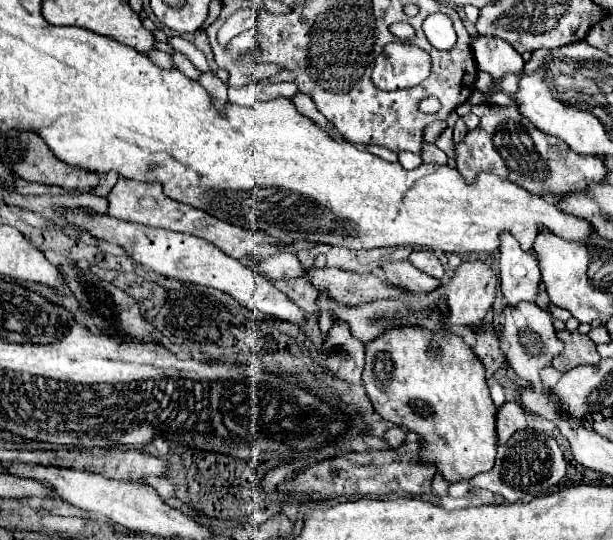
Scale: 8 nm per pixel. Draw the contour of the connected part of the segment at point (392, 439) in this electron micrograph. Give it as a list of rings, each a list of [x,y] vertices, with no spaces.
[[[393,426],[391,430],[387,430],[387,432],[385,432],[383,440],[385,440],[391,448],[397,448],[397,446],[401,446],[401,444],[403,444],[403,436],[405,436],[405,430],[403,430],[403,428]]]

